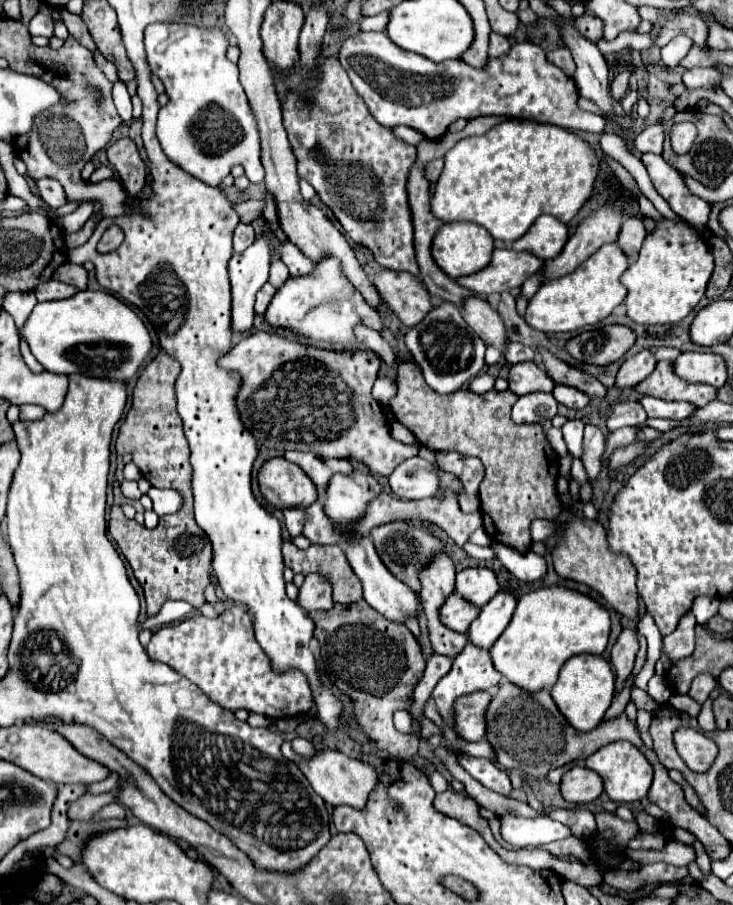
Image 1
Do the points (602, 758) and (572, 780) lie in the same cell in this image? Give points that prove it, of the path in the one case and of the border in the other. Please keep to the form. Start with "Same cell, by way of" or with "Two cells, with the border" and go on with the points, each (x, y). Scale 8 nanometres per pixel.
Two cells, with the border (584, 763), (590, 770), (594, 770), (594, 772), (597, 772), (600, 775), (600, 778), (602, 778), (605, 790), (604, 796)

